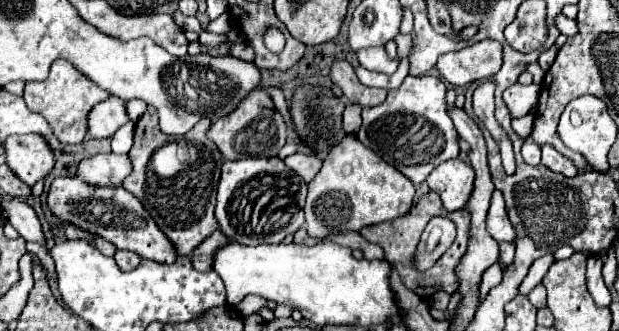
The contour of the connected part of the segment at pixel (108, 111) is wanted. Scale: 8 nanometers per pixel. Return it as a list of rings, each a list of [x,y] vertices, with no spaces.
[[[110,96],[108,100],[96,104],[88,112],[88,138],[102,140],[112,138],[114,132],[128,122],[128,114],[124,108],[124,102],[116,96]]]

